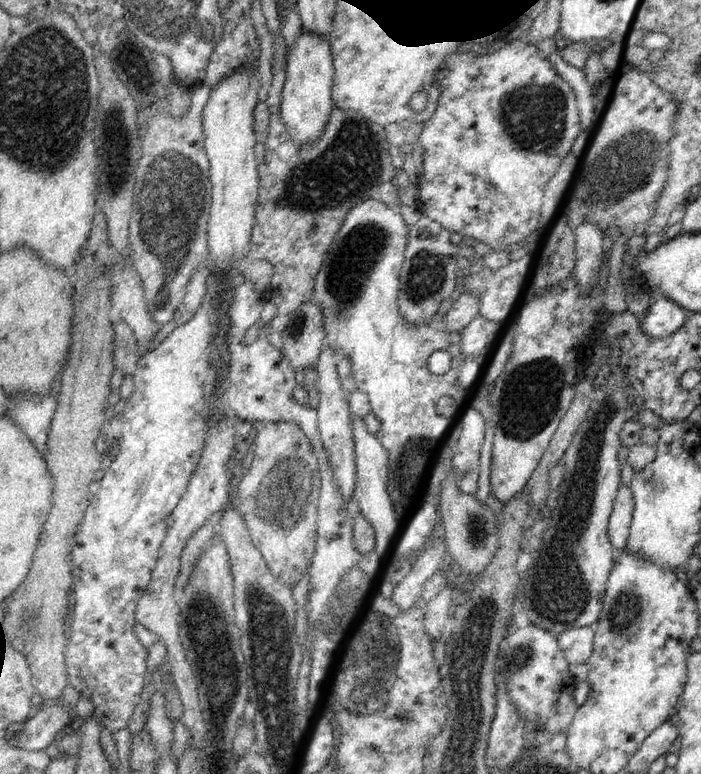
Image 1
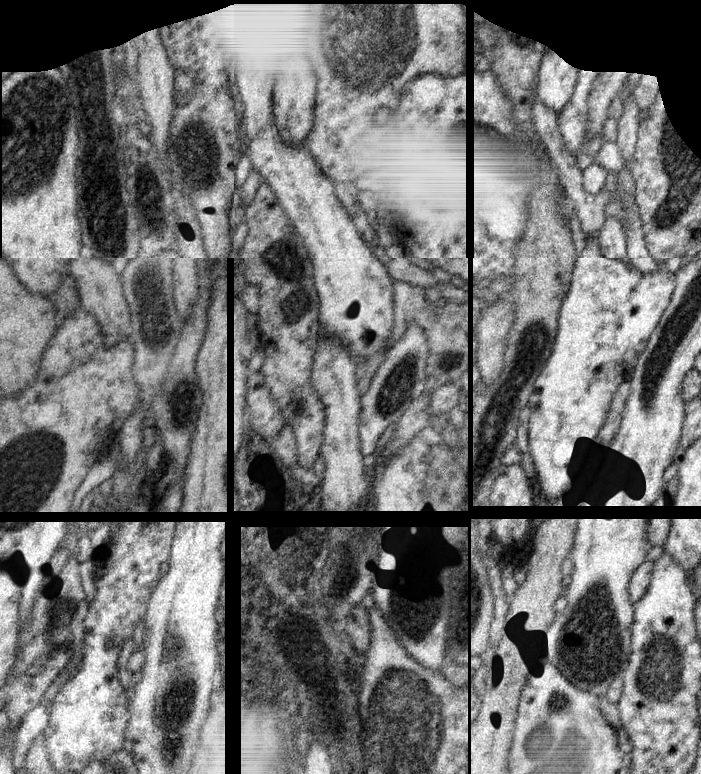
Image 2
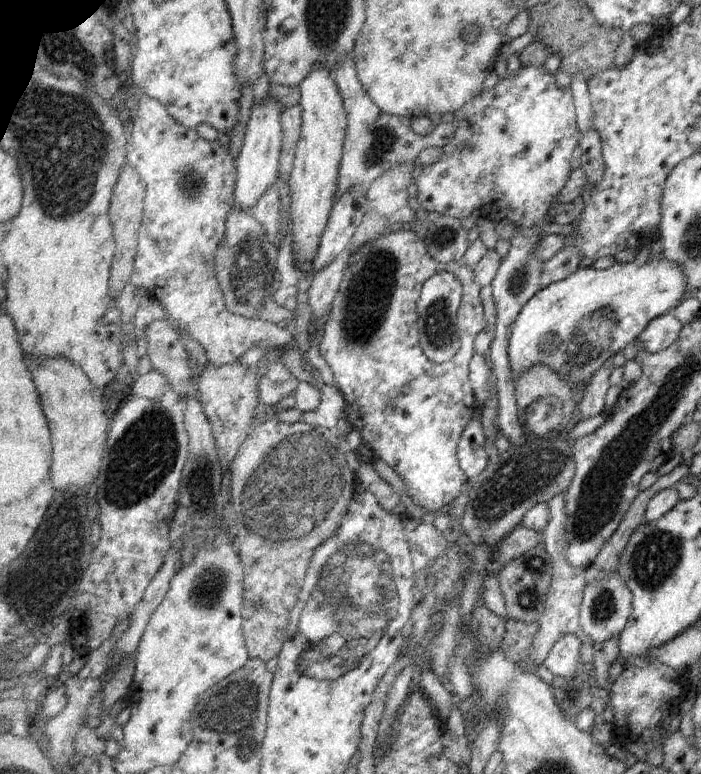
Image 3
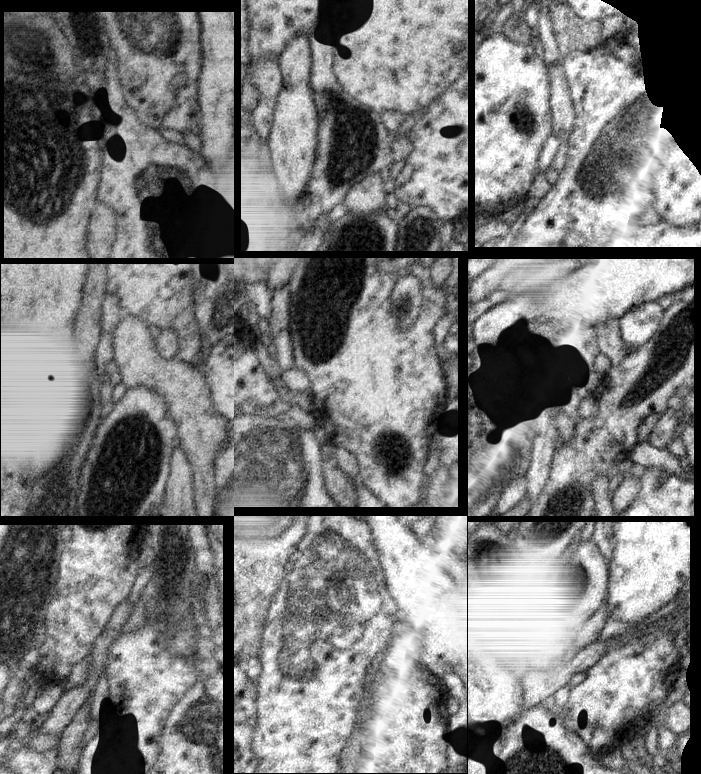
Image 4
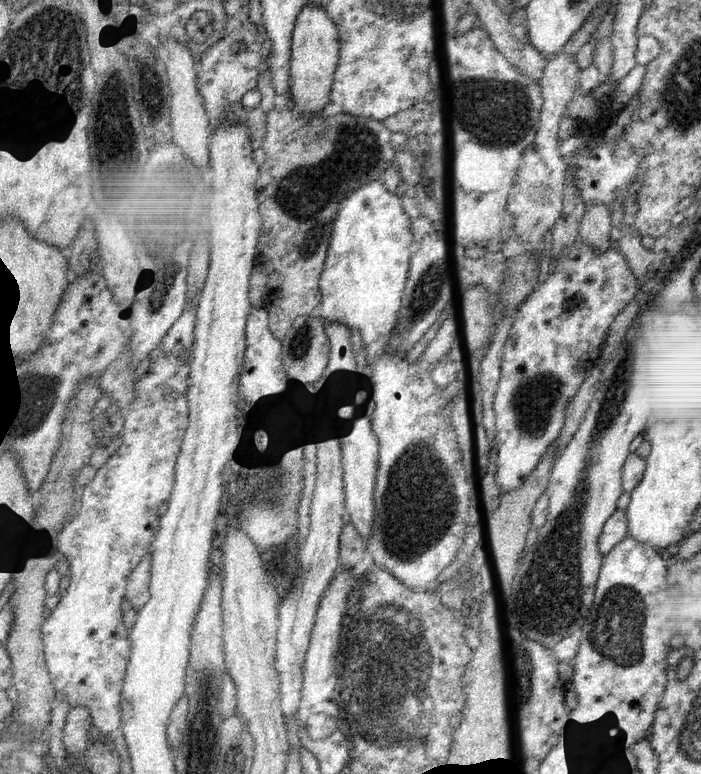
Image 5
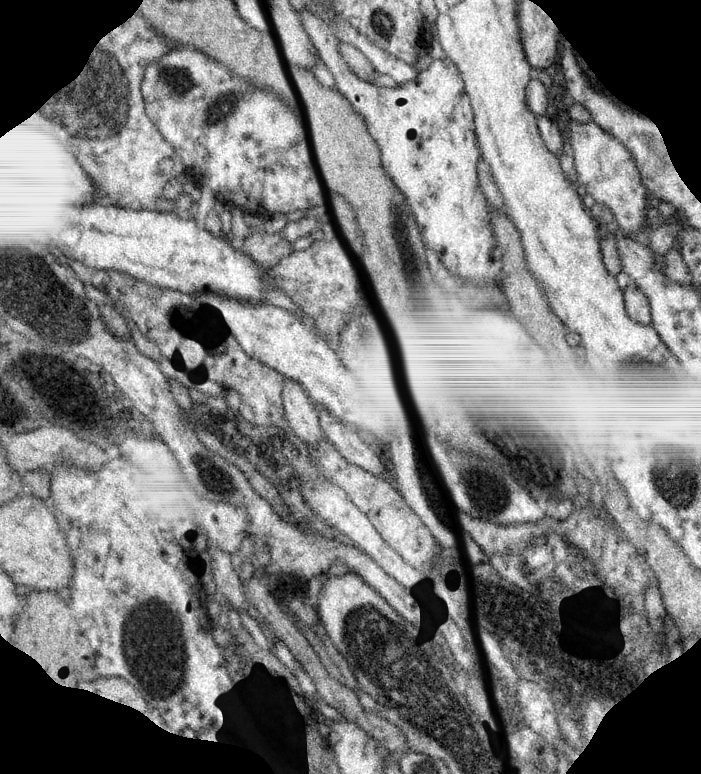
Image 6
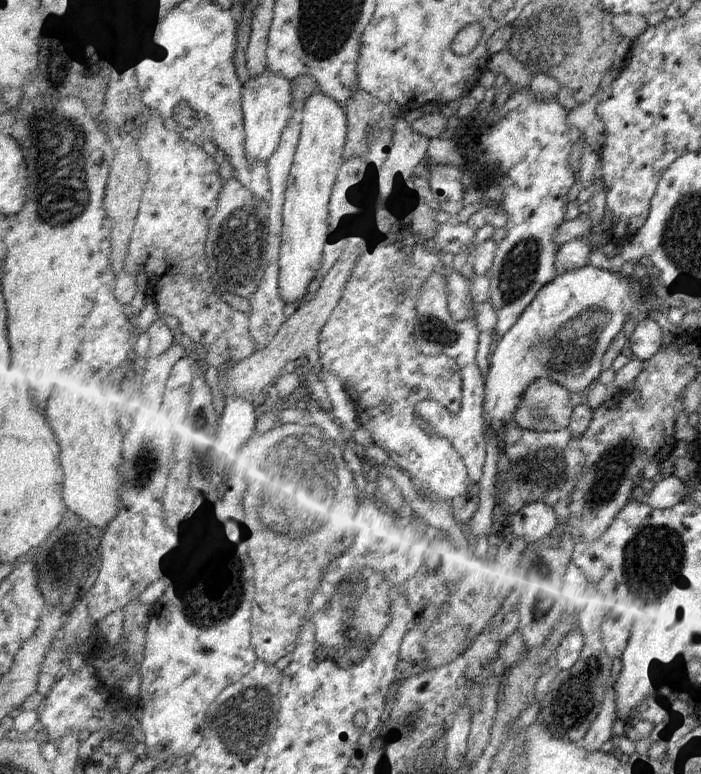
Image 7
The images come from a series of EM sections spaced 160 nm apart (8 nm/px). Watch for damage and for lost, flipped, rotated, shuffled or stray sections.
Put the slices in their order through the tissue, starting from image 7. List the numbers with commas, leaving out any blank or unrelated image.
7, 3, 4, 1, 5, 2, 6

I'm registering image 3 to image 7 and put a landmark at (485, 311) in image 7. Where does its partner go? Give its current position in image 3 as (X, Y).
(491, 313)

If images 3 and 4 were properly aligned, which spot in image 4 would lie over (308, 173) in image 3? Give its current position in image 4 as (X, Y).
(291, 169)

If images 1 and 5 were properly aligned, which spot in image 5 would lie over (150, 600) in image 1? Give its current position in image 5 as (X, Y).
(143, 595)

